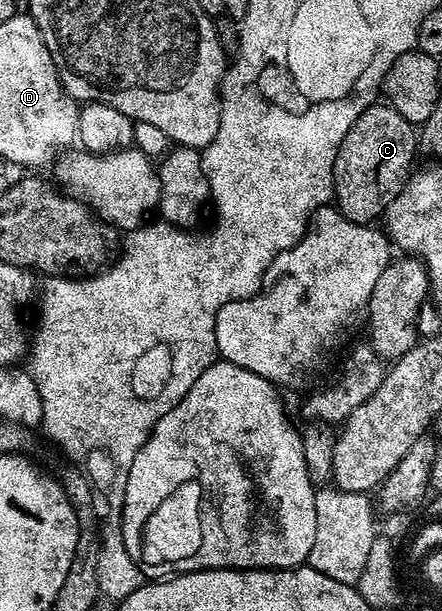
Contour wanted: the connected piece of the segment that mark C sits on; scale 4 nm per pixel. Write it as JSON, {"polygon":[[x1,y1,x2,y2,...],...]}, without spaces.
{"polygon":[[388,104,369,106,338,145,333,196,338,211,348,220,363,224,373,223,373,218,381,219,410,177,415,165,414,149,417,151,419,146,415,123,404,120]]}

